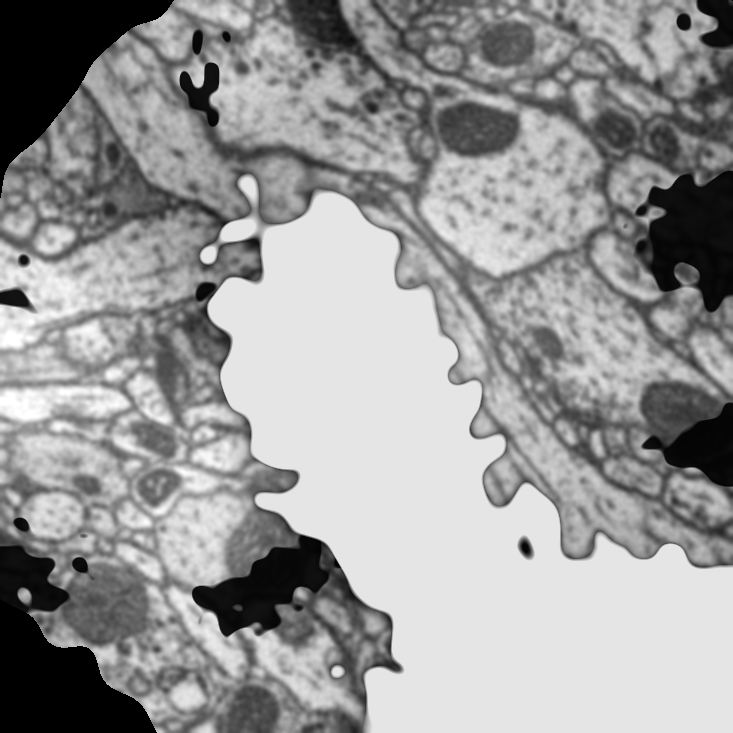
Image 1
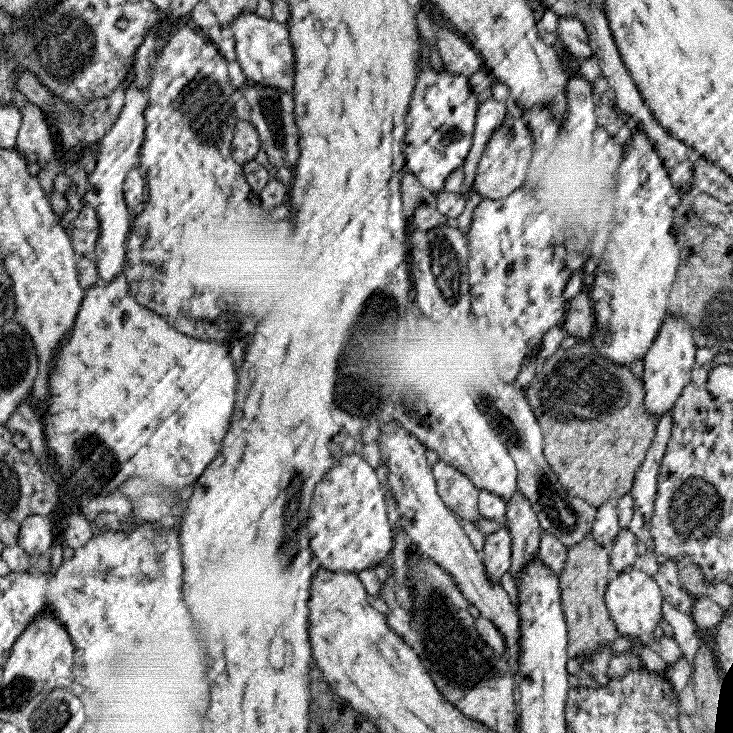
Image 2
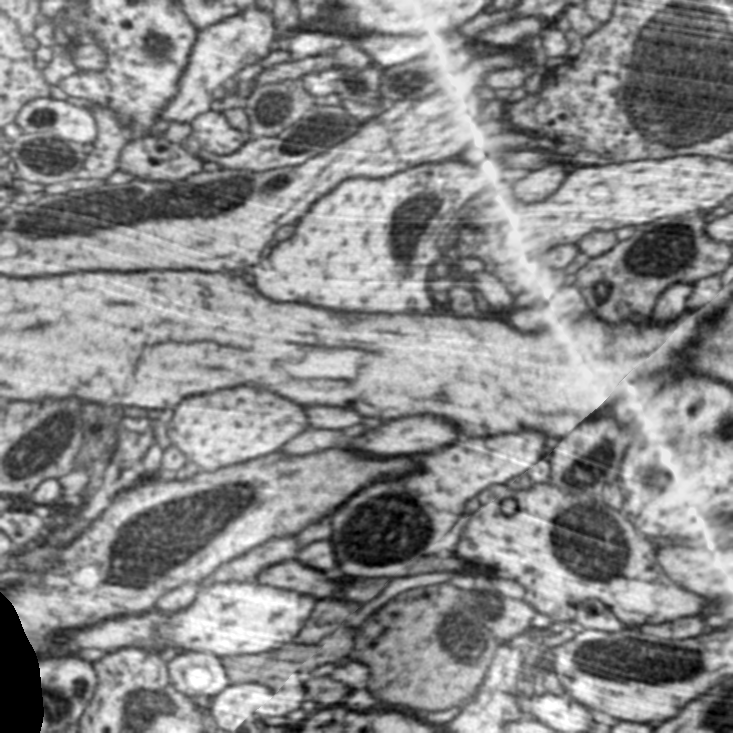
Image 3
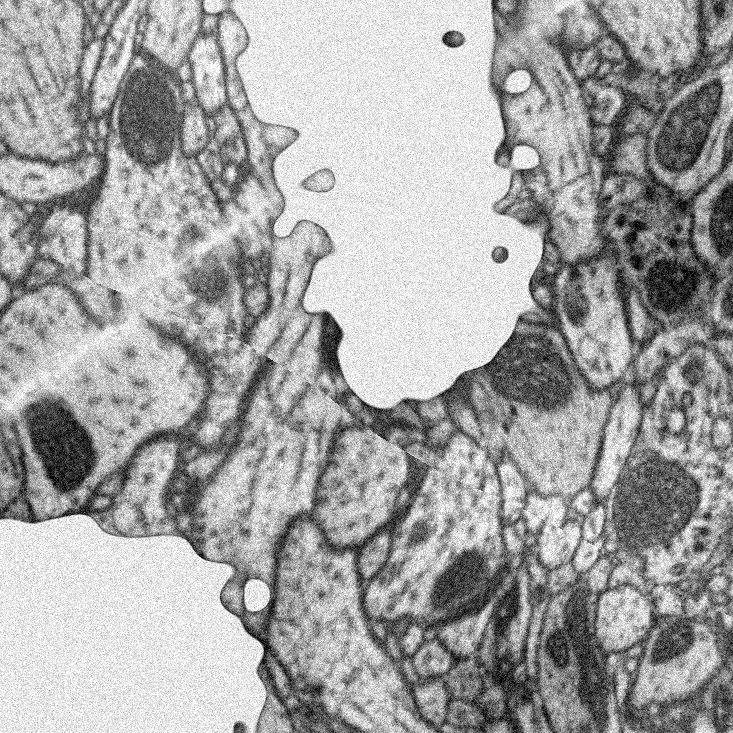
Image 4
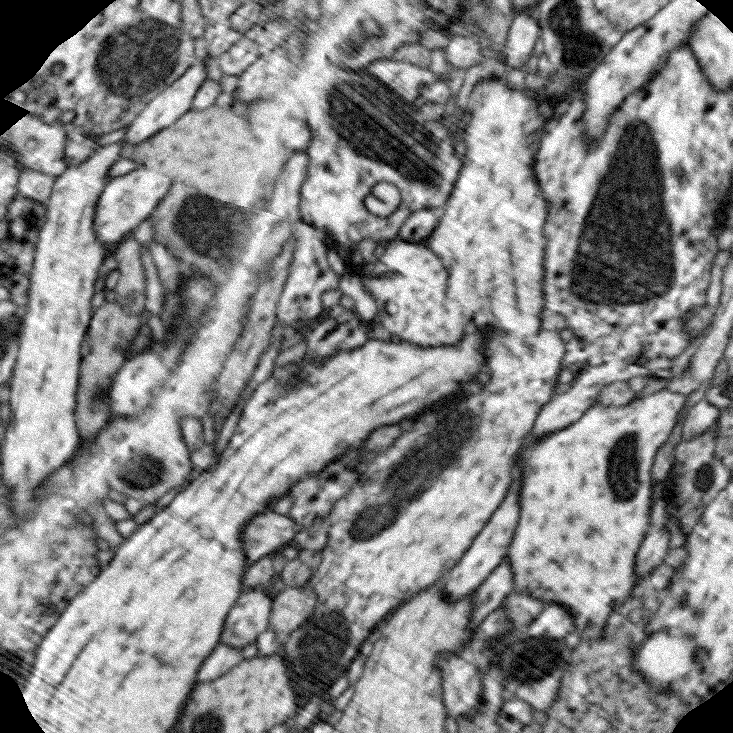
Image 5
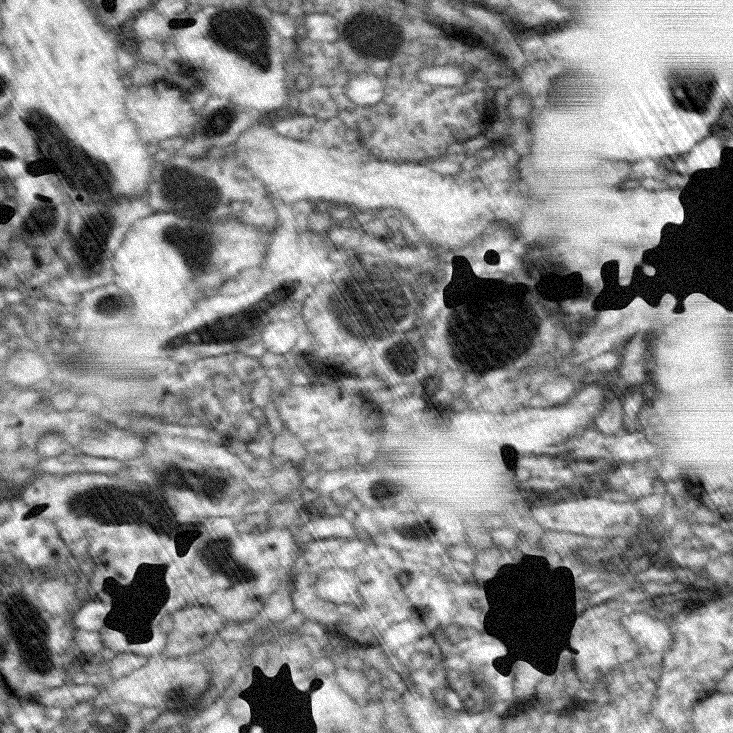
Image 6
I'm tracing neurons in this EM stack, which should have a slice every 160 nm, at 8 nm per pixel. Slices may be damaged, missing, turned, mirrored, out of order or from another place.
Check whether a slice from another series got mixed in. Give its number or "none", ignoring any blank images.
6

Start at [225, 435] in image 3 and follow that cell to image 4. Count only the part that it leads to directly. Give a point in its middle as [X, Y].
[365, 476]

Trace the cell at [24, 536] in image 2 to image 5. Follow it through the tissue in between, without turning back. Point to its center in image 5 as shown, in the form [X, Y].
[702, 416]

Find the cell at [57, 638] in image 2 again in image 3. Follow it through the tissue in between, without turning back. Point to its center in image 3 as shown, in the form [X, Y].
[48, 116]

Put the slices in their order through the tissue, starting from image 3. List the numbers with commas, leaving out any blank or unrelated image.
3, 2, 1, 4, 5

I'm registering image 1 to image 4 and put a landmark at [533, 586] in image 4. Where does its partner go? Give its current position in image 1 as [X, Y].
[124, 451]

